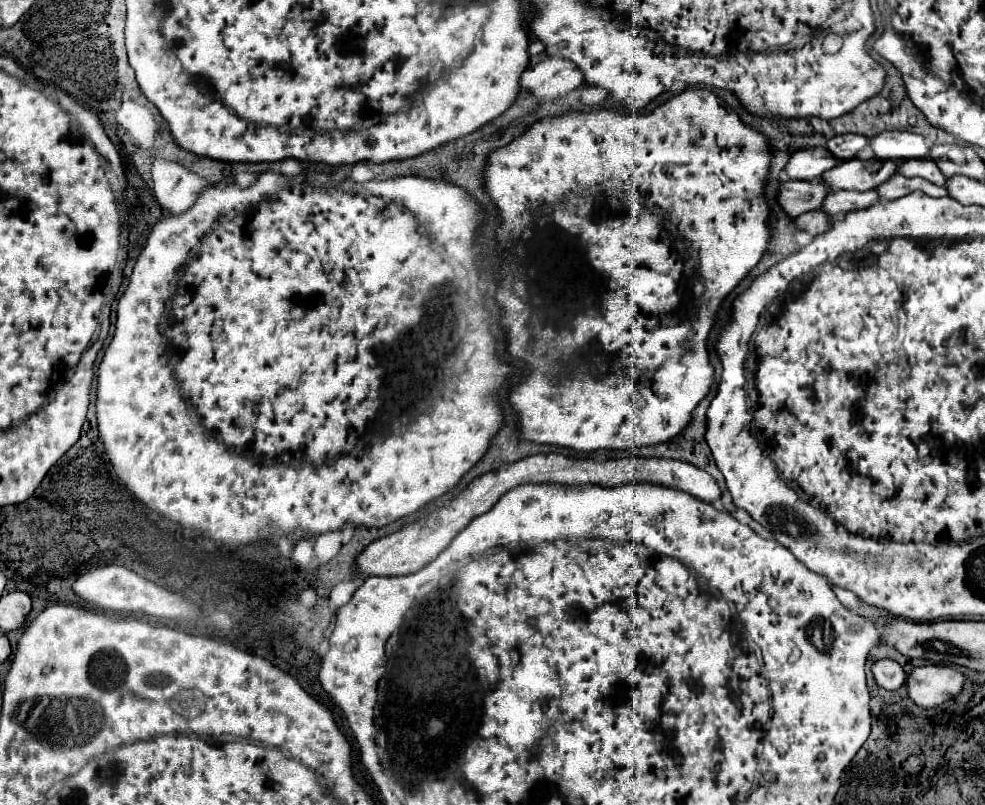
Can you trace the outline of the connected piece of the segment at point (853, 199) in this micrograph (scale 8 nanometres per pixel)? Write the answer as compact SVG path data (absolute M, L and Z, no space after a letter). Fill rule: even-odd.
M833 191L833 193L825 195L825 199L821 203L821 211L825 211L829 217L837 217L839 213L849 213L849 211L857 211L857 209L869 207L875 201L879 201L875 191L865 191L865 193Z

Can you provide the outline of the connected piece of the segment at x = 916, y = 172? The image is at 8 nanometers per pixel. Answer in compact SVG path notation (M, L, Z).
M905 159L899 167L897 173L903 177L923 177L935 185L945 185L945 175L939 171L939 167L935 163L931 163L931 159Z

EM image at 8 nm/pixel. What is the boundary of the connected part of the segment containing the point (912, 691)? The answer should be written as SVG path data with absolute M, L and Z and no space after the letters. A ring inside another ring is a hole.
M949 665L915 667L907 677L909 697L921 707L937 707L959 695L965 685L965 675Z

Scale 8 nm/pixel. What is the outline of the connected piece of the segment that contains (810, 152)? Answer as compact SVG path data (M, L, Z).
M803 147L791 153L789 163L785 165L785 173L789 175L789 179L801 179L801 181L811 181L811 179L819 179L823 171L829 171L831 167L835 167L839 161L821 147Z

